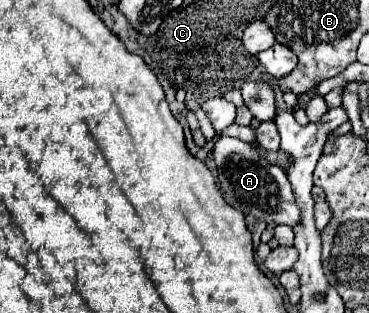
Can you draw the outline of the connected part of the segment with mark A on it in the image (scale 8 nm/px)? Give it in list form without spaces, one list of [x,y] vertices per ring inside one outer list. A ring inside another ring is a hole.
[[[222,136],[214,144],[214,160],[218,166],[218,180],[222,192],[236,210],[240,210],[242,214],[250,214],[266,224],[274,222],[294,228],[300,222],[300,208],[296,204],[290,182],[282,172],[282,168],[262,160],[246,142]]]

